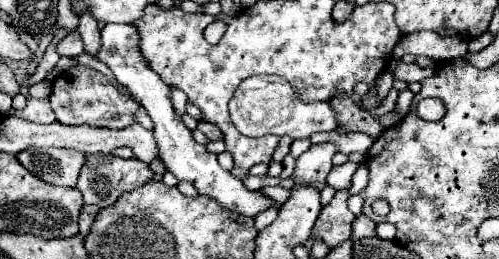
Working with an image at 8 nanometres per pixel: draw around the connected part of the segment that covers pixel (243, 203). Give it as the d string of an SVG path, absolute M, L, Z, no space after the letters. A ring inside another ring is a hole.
M106 24L102 28L102 48L98 52L98 60L108 64L108 68L114 72L116 80L128 88L128 92L148 110L152 122L154 122L154 138L156 146L160 148L160 158L168 172L172 172L178 180L188 180L196 186L198 194L204 194L208 198L214 198L224 208L254 218L260 212L268 208L278 208L278 204L262 194L260 190L248 190L240 178L234 178L228 170L224 170L218 164L216 154L208 152L206 146L192 140L192 132L184 126L184 122L176 116L172 102L170 102L170 88L160 80L156 72L148 68L148 62L144 60L140 48L140 36L132 24Z

